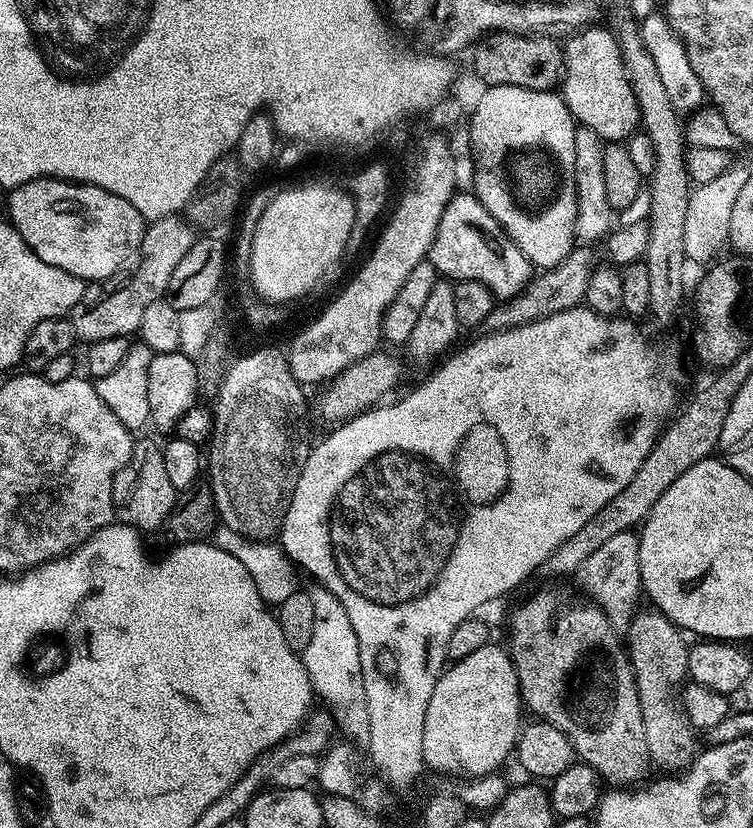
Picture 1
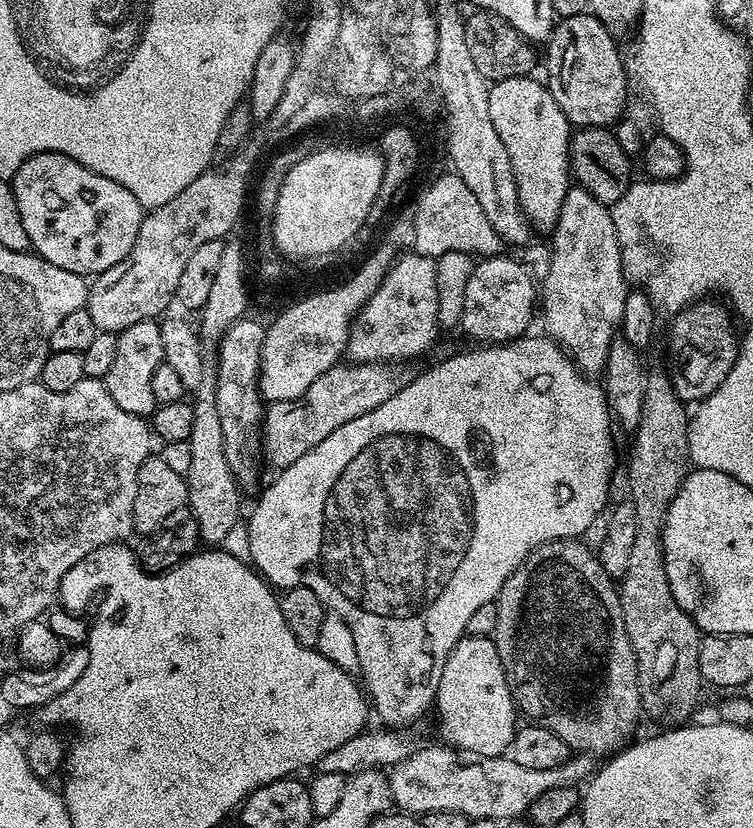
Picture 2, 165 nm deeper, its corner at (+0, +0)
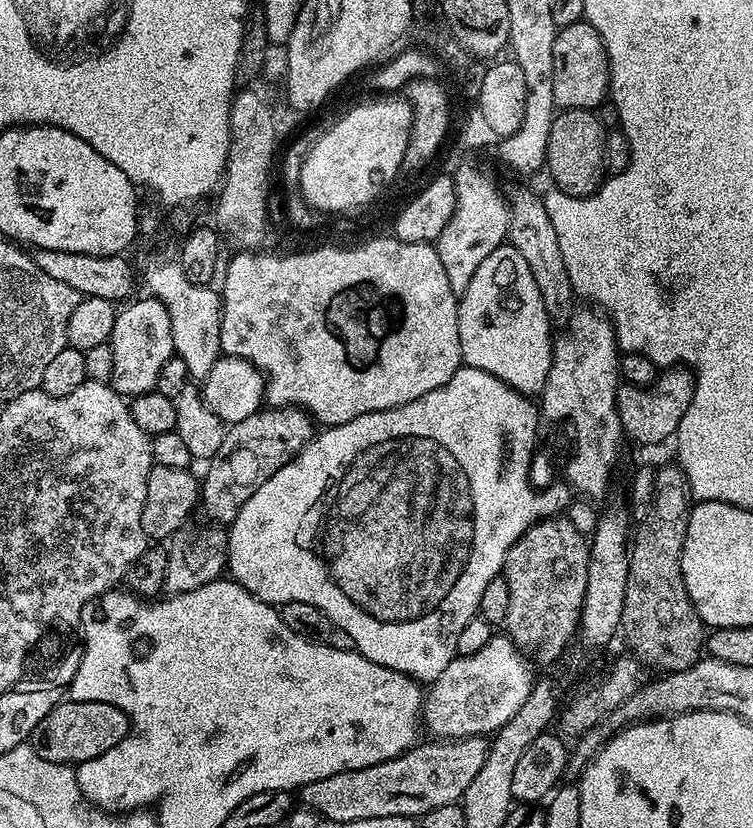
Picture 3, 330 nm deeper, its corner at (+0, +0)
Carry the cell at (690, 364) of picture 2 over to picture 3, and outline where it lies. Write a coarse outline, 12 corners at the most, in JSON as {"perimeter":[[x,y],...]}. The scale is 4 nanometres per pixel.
{"perimeter":[[661,371],[647,390],[621,383],[625,437],[671,441],[690,406],[693,373]]}

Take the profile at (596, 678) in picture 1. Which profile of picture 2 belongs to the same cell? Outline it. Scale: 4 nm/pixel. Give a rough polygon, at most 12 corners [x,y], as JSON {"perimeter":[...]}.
{"perimeter":[[579,539],[494,601],[517,709],[573,753],[633,739],[617,585]]}

